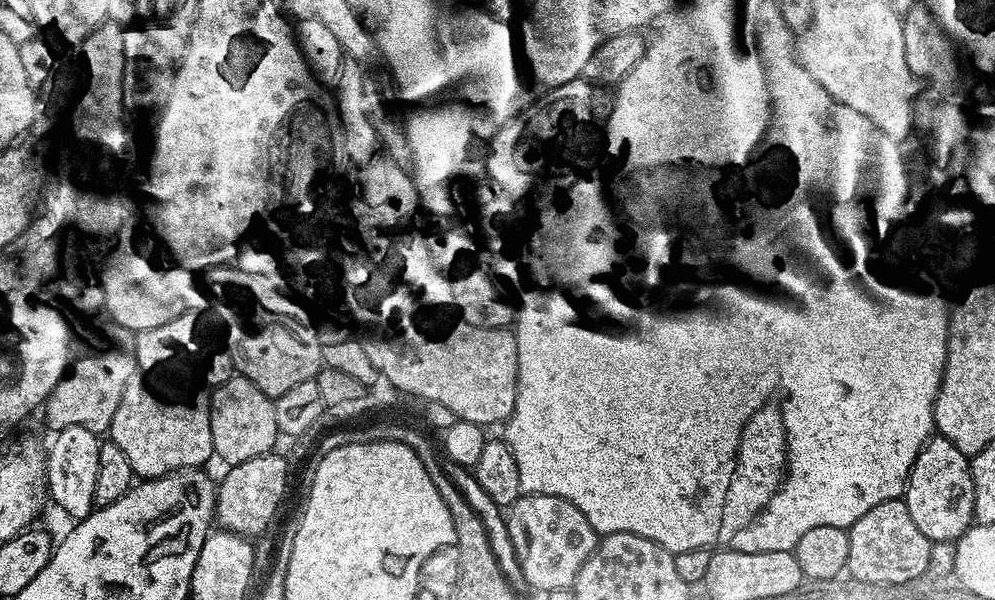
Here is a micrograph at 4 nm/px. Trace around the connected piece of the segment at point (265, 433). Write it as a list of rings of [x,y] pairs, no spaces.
[[[234,374],[224,384],[215,385],[210,396],[212,451],[225,460],[225,465],[241,464],[277,447],[278,433],[272,402],[273,397],[262,394],[254,382],[239,374]]]

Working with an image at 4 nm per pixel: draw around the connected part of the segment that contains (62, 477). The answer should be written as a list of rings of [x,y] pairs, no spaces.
[[[66,426],[55,433],[52,445],[47,445],[44,461],[46,492],[62,511],[79,522],[87,518],[96,508],[94,482],[98,474],[98,454],[102,443],[97,433],[86,430],[86,426]]]

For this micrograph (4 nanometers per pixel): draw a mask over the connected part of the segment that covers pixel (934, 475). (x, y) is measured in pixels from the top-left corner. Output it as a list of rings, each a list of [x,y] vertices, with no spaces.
[[[939,434],[922,446],[908,475],[908,485],[902,497],[910,510],[910,518],[918,530],[933,542],[955,542],[965,536],[974,524],[974,478],[969,457]]]

